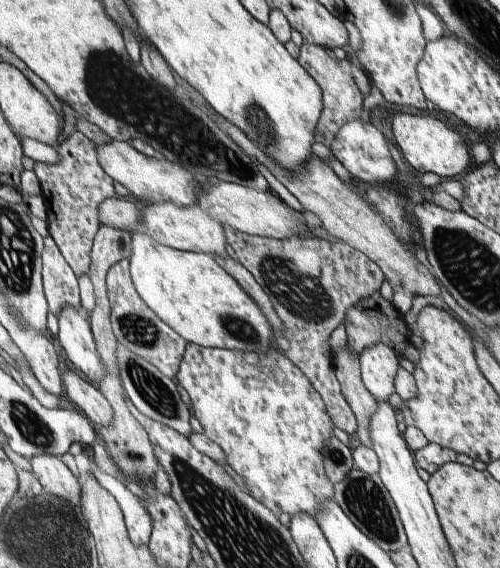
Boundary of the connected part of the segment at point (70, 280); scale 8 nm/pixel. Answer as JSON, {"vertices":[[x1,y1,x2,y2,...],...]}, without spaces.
{"vertices":[[51,235,44,236,41,265,48,310,55,316,65,306,74,306,80,310,83,297,80,294,79,278]]}

